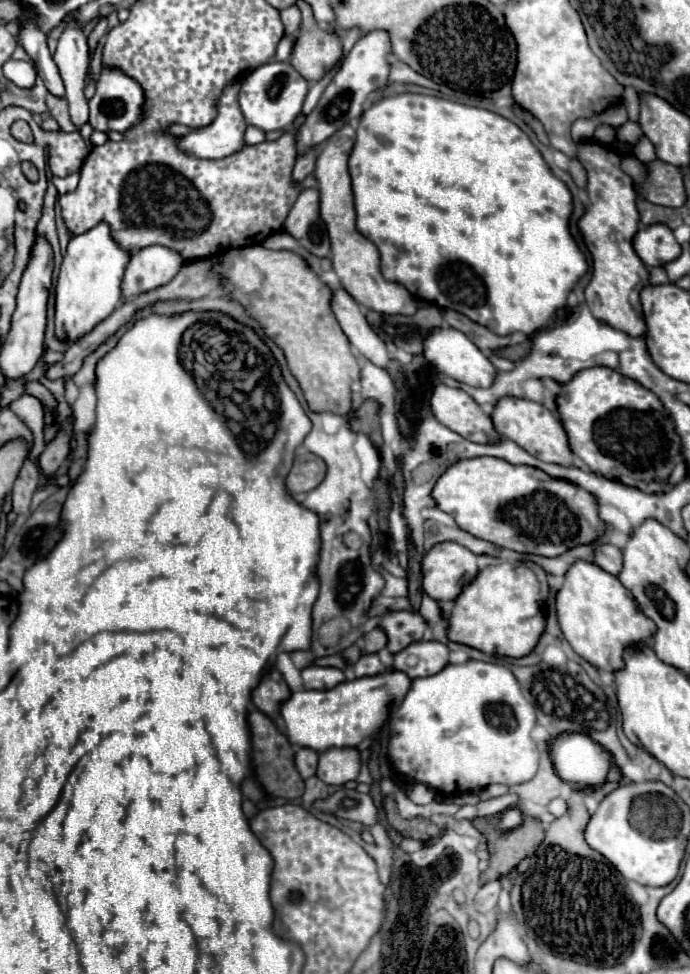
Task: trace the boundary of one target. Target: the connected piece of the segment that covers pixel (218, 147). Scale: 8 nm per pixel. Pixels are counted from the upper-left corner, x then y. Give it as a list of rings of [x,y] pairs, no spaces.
[[[232,81],[222,97],[220,97],[220,107],[218,107],[218,117],[208,125],[208,127],[202,127],[198,131],[192,131],[184,137],[180,137],[180,147],[186,151],[186,153],[192,153],[200,159],[222,159],[222,157],[228,157],[236,151],[240,151],[246,143],[244,143],[244,131],[246,131],[246,123],[244,123],[244,115],[240,111],[240,105],[238,105],[238,89],[240,89],[240,81]]]

